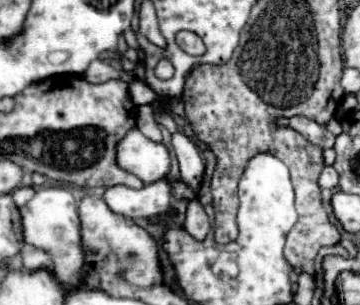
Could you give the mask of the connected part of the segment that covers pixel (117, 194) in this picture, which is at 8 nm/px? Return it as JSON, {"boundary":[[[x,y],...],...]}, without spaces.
{"boundary":[[[167,179],[145,185],[139,191],[125,187],[125,185],[109,187],[105,191],[105,201],[111,211],[115,211],[123,217],[129,217],[129,219],[177,213],[171,207],[171,191],[169,191]]]}

